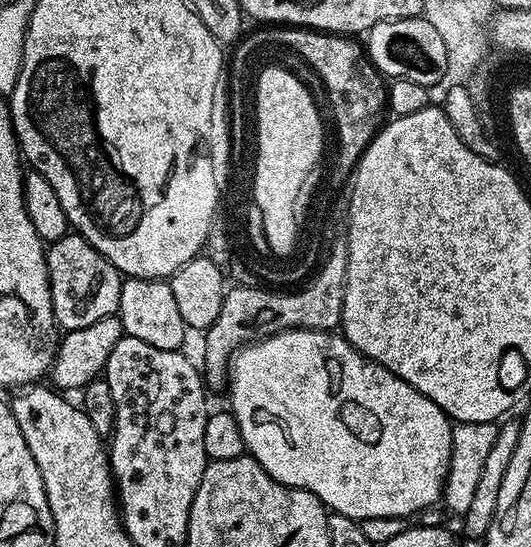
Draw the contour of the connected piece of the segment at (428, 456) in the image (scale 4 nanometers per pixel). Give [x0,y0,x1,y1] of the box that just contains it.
[226,329,453,521]

